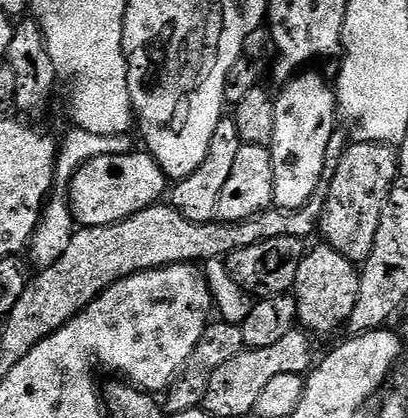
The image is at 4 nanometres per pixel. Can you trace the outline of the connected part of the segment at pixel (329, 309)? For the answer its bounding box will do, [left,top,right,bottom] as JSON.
[291,243,362,337]

